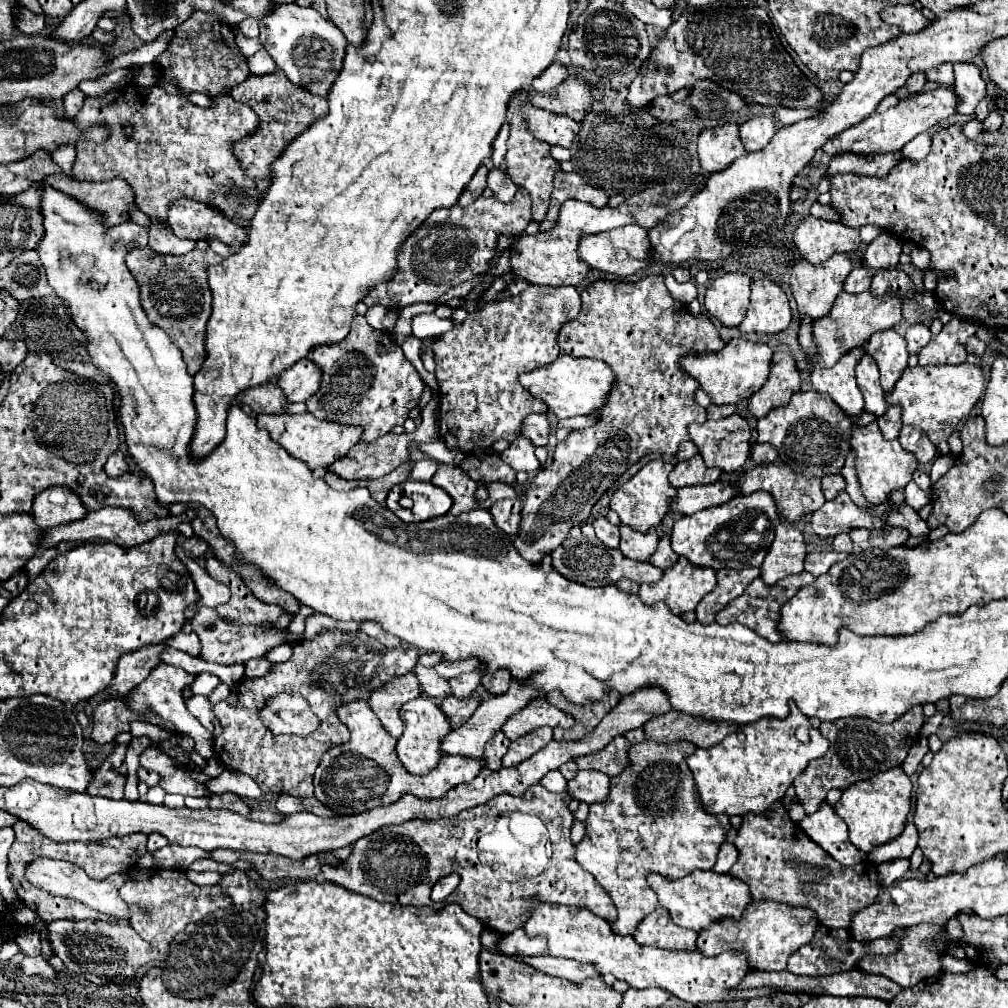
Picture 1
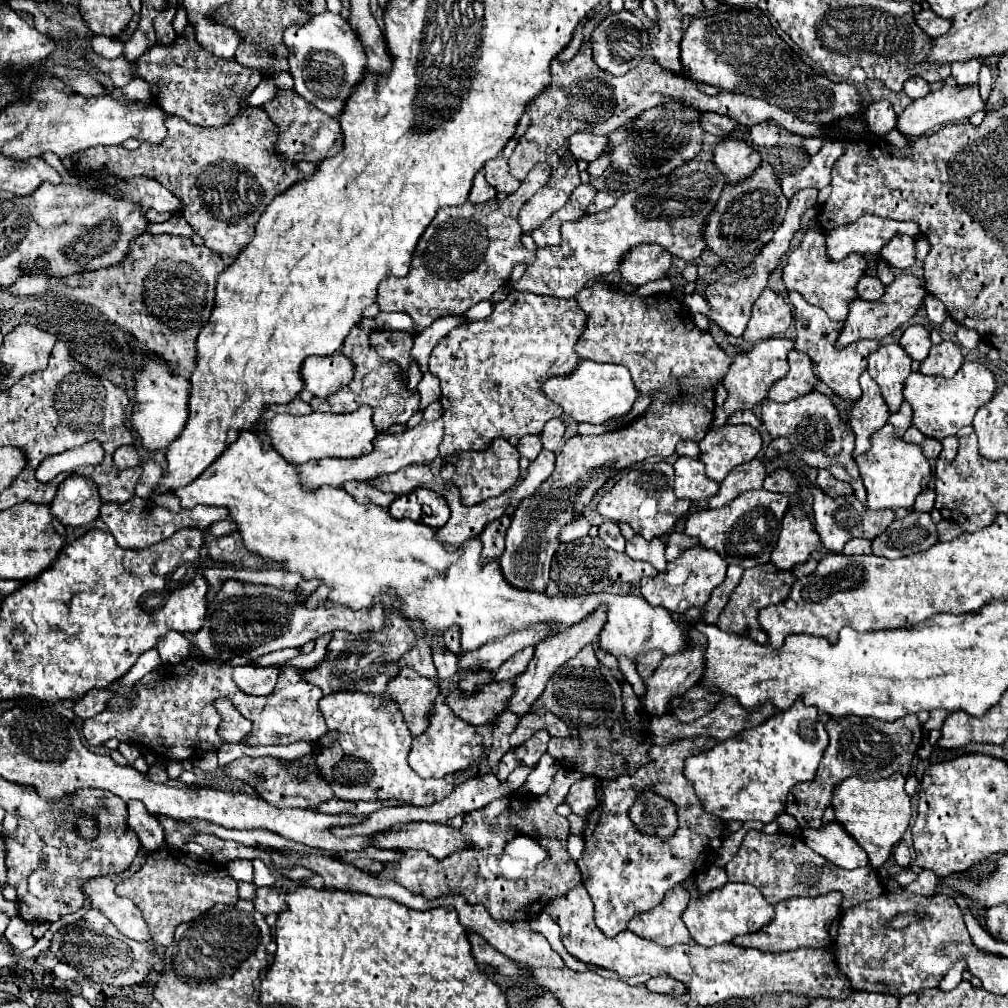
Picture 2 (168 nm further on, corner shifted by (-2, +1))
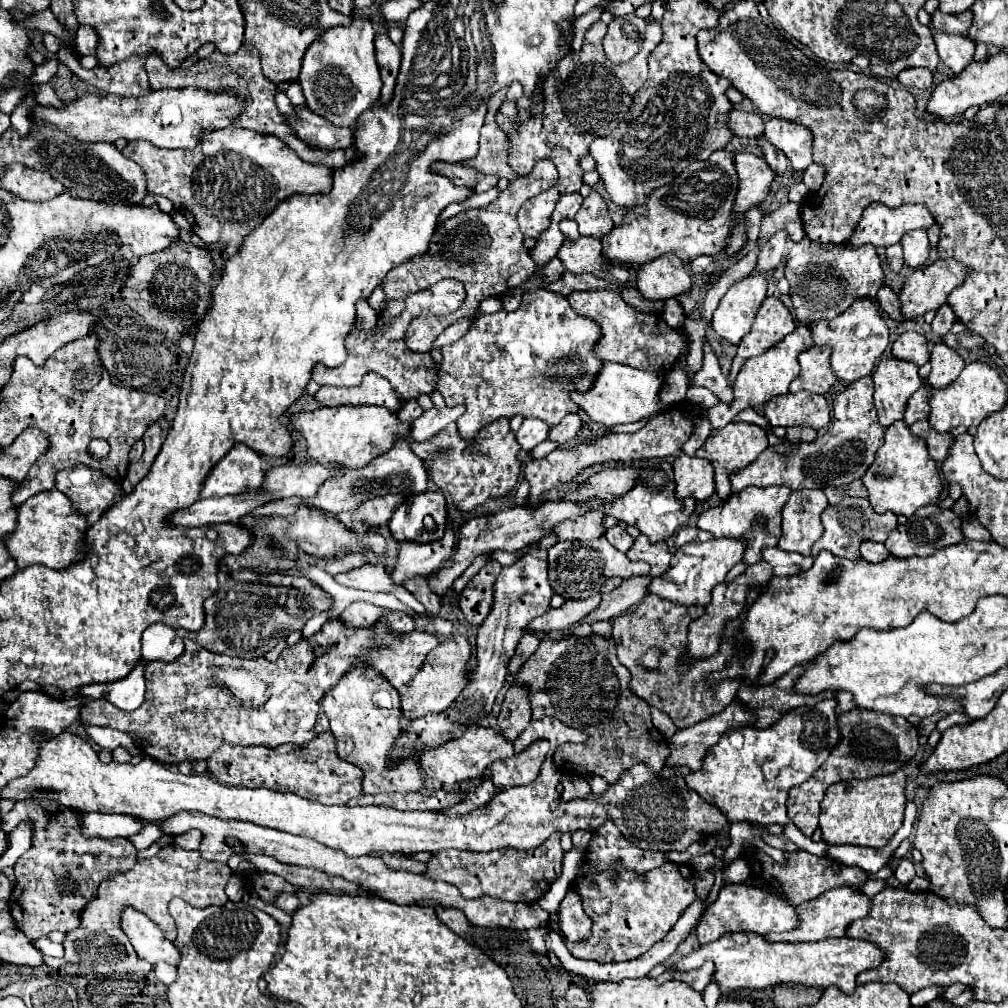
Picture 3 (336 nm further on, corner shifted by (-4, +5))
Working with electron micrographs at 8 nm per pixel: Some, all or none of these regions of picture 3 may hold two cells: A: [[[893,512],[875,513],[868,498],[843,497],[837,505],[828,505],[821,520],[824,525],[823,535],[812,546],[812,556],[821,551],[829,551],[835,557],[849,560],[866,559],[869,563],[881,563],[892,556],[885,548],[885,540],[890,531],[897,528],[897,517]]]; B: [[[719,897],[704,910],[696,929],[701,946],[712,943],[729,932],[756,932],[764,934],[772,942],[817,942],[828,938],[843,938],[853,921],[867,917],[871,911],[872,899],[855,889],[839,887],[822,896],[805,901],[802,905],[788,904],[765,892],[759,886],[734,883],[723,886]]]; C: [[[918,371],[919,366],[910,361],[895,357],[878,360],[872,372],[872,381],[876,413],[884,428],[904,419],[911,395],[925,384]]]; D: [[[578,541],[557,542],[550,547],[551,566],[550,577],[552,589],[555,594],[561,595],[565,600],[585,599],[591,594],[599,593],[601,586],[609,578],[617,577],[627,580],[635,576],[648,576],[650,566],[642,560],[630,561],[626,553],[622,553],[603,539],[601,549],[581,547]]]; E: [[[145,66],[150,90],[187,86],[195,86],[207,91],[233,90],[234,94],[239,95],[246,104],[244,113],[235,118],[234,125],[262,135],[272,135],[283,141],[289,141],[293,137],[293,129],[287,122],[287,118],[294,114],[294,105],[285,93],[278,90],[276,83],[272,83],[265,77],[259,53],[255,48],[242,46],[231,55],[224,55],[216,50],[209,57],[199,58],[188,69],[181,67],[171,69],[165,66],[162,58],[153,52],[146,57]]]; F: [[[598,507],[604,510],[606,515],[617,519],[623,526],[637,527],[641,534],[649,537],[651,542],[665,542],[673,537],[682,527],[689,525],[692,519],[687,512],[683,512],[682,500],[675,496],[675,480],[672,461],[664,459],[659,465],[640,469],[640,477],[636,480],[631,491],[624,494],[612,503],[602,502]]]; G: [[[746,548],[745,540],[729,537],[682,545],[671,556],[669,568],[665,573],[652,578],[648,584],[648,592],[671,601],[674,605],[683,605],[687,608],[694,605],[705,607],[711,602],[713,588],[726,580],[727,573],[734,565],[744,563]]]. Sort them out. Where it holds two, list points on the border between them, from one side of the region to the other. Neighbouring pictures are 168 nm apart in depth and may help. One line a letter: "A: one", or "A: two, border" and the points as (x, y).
A: two, border (883, 544), (873, 540), (866, 540), (859, 547), (861, 557)
B: two, border (795, 906), (798, 919), (798, 924), (795, 928), (788, 931), (771, 931), (765, 935)
C: one
D: one
E: two, border (279, 91), (274, 95), (275, 104), (277, 109), (286, 118)
F: one
G: one

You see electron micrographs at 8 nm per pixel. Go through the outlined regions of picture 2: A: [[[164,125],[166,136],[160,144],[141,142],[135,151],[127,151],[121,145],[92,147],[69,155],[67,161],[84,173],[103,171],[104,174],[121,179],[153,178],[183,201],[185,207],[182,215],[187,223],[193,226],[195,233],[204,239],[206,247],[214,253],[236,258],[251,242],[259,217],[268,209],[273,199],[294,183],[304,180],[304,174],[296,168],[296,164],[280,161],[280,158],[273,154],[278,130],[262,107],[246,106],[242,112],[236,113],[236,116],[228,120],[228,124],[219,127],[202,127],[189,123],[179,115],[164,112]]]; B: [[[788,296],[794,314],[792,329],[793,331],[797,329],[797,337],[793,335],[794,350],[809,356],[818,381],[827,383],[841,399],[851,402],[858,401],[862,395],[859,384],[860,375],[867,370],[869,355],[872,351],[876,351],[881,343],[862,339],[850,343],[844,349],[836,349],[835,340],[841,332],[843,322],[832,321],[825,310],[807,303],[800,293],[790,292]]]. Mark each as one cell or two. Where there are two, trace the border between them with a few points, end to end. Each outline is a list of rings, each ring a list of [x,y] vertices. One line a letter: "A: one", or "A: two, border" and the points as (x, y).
A: one
B: one

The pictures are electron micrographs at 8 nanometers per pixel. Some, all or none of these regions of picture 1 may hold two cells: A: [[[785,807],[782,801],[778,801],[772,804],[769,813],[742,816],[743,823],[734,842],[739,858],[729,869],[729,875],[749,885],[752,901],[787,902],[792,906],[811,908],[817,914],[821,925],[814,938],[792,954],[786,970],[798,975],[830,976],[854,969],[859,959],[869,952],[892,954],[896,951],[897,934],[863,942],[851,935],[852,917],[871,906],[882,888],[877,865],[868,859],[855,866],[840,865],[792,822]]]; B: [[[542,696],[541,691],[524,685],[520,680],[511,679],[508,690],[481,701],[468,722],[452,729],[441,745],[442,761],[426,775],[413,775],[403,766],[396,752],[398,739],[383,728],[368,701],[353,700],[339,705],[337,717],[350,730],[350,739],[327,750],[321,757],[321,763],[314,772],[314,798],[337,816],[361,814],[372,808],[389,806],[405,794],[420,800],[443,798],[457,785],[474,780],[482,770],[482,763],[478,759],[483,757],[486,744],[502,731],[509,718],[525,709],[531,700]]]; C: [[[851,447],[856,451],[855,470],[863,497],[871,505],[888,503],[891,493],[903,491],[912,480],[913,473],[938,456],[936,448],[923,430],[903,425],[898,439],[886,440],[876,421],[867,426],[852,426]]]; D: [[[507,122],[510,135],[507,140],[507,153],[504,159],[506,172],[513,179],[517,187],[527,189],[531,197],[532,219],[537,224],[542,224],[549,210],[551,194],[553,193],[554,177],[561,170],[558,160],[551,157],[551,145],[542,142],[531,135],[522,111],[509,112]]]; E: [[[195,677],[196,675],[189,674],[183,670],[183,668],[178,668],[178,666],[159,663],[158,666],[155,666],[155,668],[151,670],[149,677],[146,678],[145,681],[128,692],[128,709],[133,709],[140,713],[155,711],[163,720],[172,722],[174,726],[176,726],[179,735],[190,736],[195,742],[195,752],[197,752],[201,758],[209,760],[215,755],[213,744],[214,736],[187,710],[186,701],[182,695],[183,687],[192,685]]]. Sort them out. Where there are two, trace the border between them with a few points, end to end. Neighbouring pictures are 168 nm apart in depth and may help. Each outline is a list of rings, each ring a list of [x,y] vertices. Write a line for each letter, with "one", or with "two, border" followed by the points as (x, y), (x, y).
A: two, border (821, 925), (826, 925), (829, 928), (847, 928), (850, 930)
B: two, border (444, 755), (457, 754), (477, 759)
C: two, border (898, 439), (900, 445), (906, 451), (910, 451), (920, 465)
D: one
E: one

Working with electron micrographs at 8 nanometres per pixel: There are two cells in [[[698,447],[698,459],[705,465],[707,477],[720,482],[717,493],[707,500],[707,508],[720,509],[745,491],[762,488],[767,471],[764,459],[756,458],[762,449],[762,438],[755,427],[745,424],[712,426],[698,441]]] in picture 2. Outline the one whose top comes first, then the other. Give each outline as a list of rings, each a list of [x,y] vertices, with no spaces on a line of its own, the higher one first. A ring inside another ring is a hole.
[[[751,425],[712,426],[698,441],[698,459],[705,465],[706,475],[720,482],[737,465],[756,458],[762,449],[759,431]]]
[[[759,458],[737,465],[720,481],[717,493],[707,500],[707,508],[720,509],[745,491],[761,489],[767,474],[765,466],[764,459]]]

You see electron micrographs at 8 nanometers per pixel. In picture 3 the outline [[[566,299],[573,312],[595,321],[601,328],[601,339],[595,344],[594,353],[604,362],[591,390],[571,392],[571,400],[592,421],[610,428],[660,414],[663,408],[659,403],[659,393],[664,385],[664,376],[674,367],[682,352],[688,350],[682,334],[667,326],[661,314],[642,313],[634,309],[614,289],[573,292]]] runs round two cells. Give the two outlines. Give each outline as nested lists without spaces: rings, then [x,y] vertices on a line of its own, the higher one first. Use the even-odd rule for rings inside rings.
[[[614,289],[573,292],[566,299],[573,312],[595,321],[601,328],[601,339],[595,344],[594,353],[603,362],[627,364],[641,371],[652,371],[665,376],[682,352],[688,350],[687,341],[682,338],[682,334],[667,326],[661,314],[642,313],[634,309]]]
[[[604,362],[591,390],[571,392],[571,400],[586,412],[592,421],[603,423],[608,427],[628,424],[657,416],[663,408],[659,393],[664,385],[664,375],[652,371],[641,371],[627,364]]]

